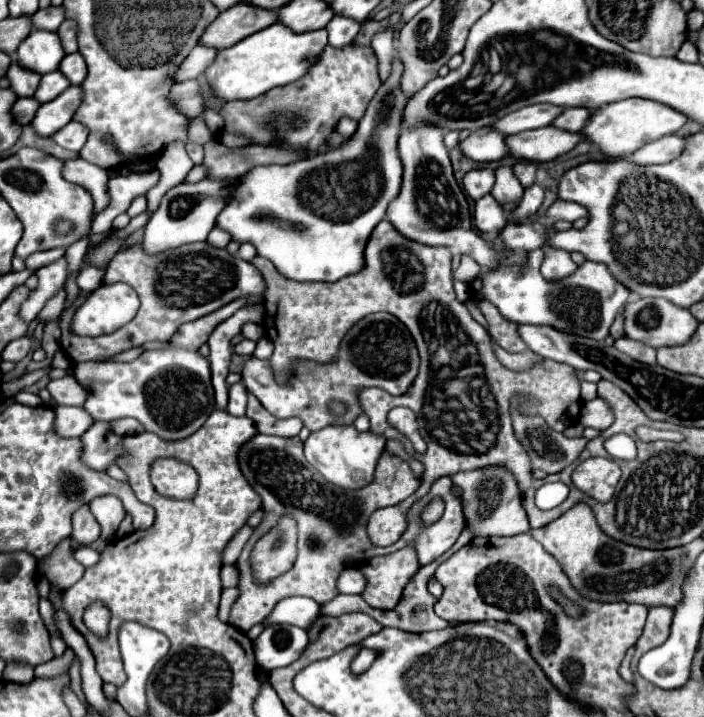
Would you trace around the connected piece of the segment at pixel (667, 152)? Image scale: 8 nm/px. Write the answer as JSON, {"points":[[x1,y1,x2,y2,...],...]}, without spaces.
{"points":[[666,135,658,141,652,141,644,145,642,149,630,153,626,159,638,165,654,165,654,163,668,163,682,155,682,149,686,147,686,139,678,135]]}

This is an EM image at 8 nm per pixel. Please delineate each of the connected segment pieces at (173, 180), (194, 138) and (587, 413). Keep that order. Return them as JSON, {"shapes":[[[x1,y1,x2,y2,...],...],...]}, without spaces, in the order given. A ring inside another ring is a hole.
{"shapes":[[[172,143,162,153,162,157,156,163,156,169,160,171,160,181,146,193,150,213,154,213,158,209,162,193,166,193,166,189,182,183,192,167,194,167,194,163,190,161,190,157,186,153,184,143]],[[196,117,188,128,188,141,194,144,204,145,212,139,212,132,207,127,205,120]],[[586,401,580,409,580,417,578,421,584,425,584,427,610,427,614,423,614,415,612,415,612,409,606,405,606,403,594,403,592,401]]]}

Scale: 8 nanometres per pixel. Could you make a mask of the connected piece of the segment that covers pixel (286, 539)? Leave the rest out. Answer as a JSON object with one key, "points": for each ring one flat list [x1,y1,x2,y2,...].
{"points":[[284,517,270,533,266,533,250,555,256,581,268,583,286,573,296,561,297,540,297,525,290,517]]}

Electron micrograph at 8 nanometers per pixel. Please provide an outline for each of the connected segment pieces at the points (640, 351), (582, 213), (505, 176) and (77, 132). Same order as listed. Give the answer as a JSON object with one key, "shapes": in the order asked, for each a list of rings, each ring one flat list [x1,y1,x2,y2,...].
{"shapes":[[[620,337,620,339,616,339,614,347,618,351,630,355,632,359,640,361,640,363,646,363,646,365,654,365,656,363,656,349,648,347,648,345,642,345,640,341,634,341,634,339,628,339,628,337]],[[554,201,554,205,548,209,546,217,544,217,544,227,548,231,548,237,554,235,552,223,556,219,564,219,564,221,576,221,580,217,588,217,588,211,582,205,576,203,566,203,566,201]],[[498,167,496,169,496,183,492,187,492,195,498,203,510,203,510,201,518,201,522,199,522,185,518,183,518,179,514,177,510,167]],[[70,121,70,123,64,125,58,133,54,133,52,139,54,139,60,147,78,153,78,151,84,147,86,139,88,139,88,129,86,129,82,123,78,123,78,121]]]}

